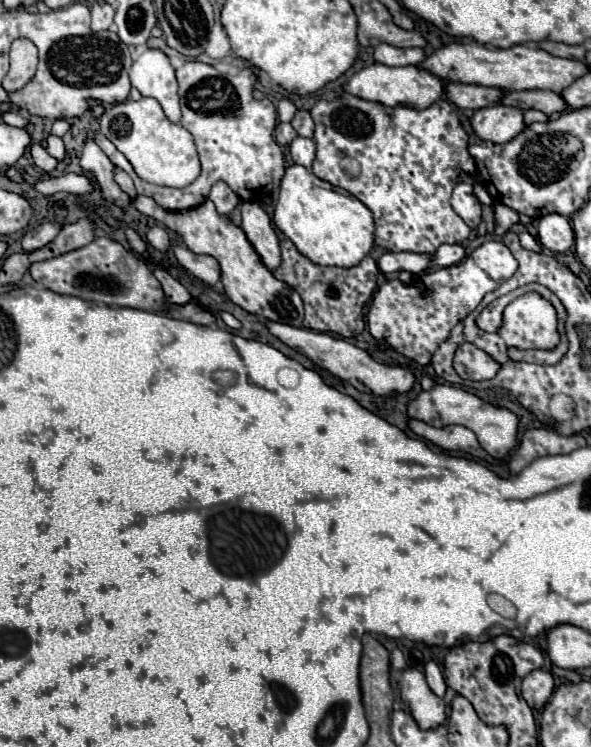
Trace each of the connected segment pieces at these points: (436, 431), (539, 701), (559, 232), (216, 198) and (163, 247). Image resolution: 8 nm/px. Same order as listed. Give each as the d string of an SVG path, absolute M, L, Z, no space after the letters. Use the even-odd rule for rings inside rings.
M410 420L410 428L414 430L414 434L434 442L436 446L450 450L450 452L466 452L474 458L486 458L492 460L478 444L476 436L472 430L464 428L464 426L442 426L442 428L434 428L428 426L426 422L420 420Z
M534 670L522 680L522 698L534 710L542 710L552 692L554 692L554 678L546 670Z
M548 214L538 222L538 242L550 252L566 252L574 244L574 232L568 218L560 214Z
M216 182L212 186L212 192L208 196L214 204L216 204L216 210L220 214L230 214L234 208L236 208L236 202L238 202L238 196L230 190L230 186L226 182Z
M160 226L152 228L152 230L148 232L148 244L154 246L156 250L160 250L160 252L166 252L166 250L168 250L168 244L170 244L166 230L160 228Z

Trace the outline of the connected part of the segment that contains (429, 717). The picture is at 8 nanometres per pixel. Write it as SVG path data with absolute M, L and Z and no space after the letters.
M408 668L400 676L400 696L408 704L412 718L416 720L418 728L430 730L445 724L447 716L445 703L438 698L426 684L426 678L420 670Z

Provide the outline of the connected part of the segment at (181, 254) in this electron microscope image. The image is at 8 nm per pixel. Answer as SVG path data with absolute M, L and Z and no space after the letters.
M176 246L174 254L178 258L178 262L192 272L196 278L208 282L208 284L216 284L220 280L220 266L212 256L204 256L204 254L194 254L190 252L186 246Z

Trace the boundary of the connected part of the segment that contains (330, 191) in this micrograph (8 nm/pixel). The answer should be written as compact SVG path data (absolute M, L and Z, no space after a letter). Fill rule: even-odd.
M298 164L286 168L280 182L274 222L294 242L294 246L318 266L352 268L374 250L376 226L372 212L346 190L334 188Z

